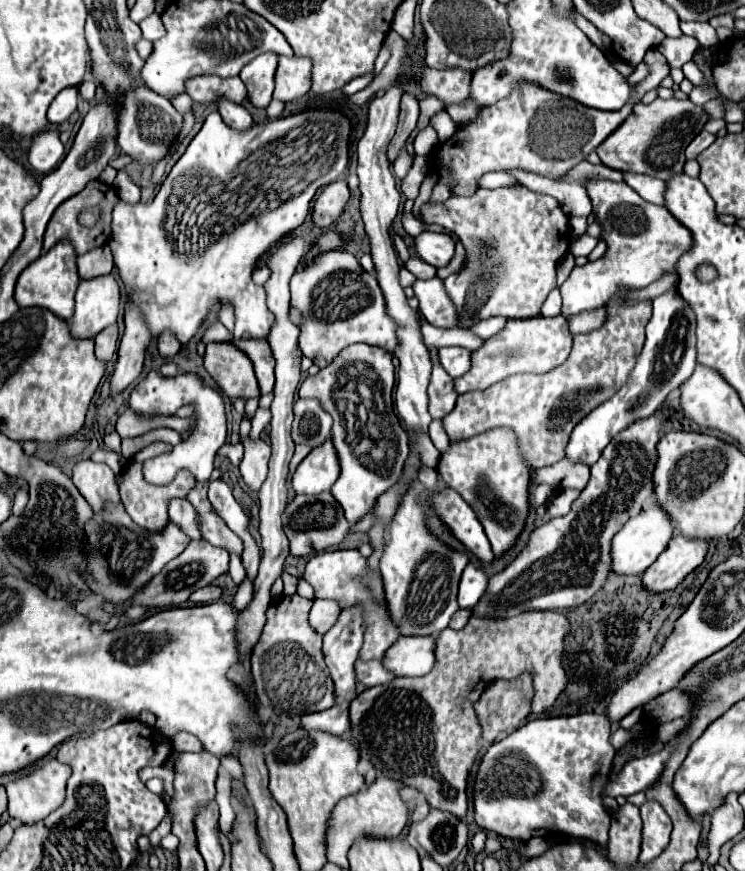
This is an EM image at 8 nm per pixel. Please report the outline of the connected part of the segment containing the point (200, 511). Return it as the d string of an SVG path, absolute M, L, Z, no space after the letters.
M214 469L211 478L207 482L197 482L195 488L187 494L187 500L193 504L197 518L199 518L199 530L203 540L211 542L213 546L225 548L231 554L241 554L243 552L243 540L227 528L227 524L213 512L209 500L207 500L207 486L211 480L221 477L219 469Z

